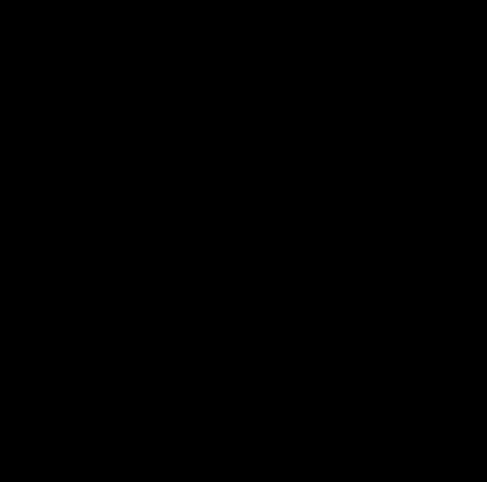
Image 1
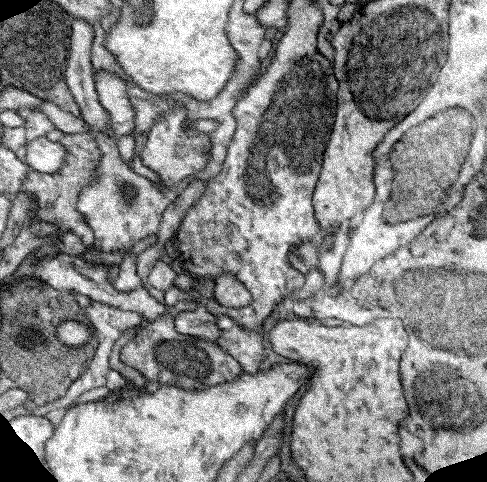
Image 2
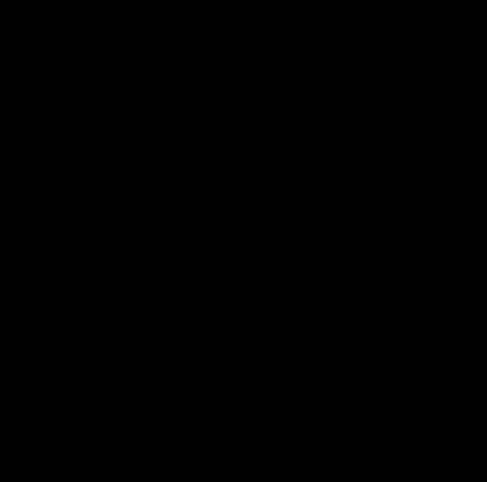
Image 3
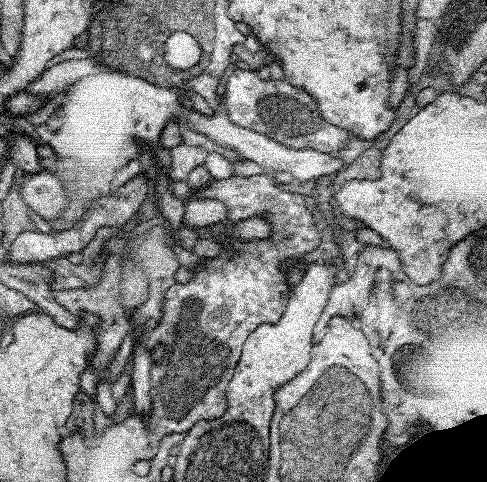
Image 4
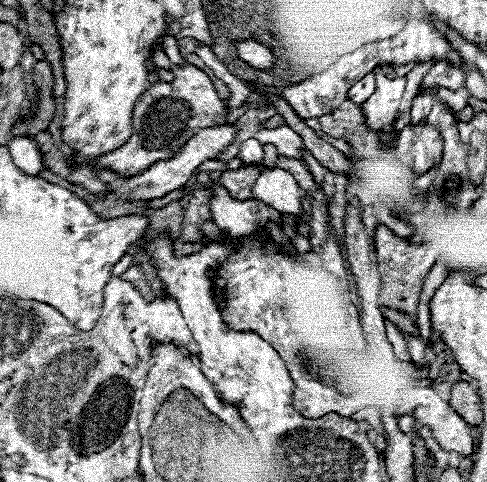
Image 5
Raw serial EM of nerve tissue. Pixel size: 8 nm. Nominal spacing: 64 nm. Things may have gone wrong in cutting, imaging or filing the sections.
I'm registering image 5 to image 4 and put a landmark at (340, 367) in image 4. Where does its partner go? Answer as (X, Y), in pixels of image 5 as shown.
(173, 386)

